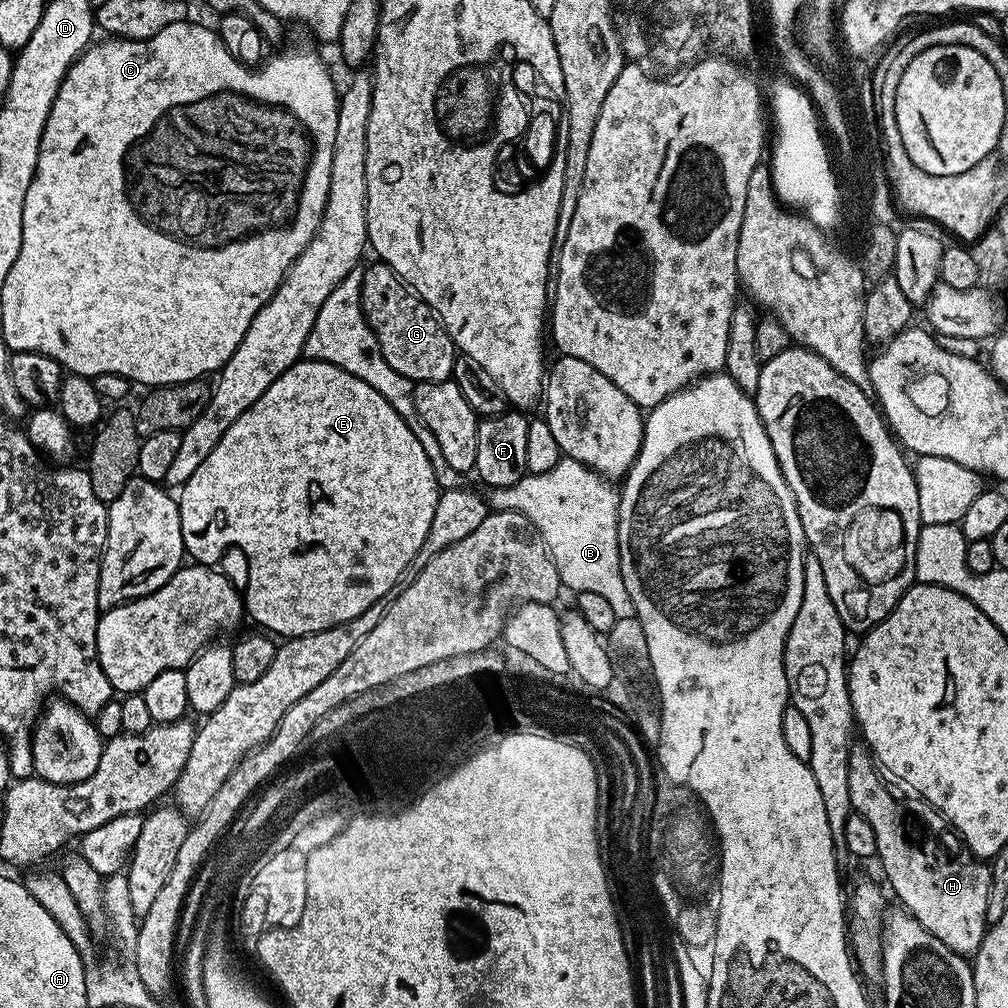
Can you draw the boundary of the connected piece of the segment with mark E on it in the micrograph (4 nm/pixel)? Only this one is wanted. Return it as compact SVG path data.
M301 358L297 360L294 366L287 368L281 376L273 379L272 385L266 390L266 394L262 394L262 398L258 398L258 402L254 402L254 406L246 409L234 422L234 426L230 426L230 430L226 430L226 434L222 434L218 446L214 446L214 450L210 450L206 462L202 462L202 466L198 466L198 470L194 470L194 474L190 474L188 481L179 489L178 503L180 505L180 521L182 522L182 542L185 553L189 557L193 556L196 559L193 561L200 566L219 565L218 562L223 558L224 551L227 548L236 547L248 559L248 585L242 588L242 599L247 615L249 617L252 615L252 620L256 626L280 638L309 636L327 628L336 628L339 624L348 624L352 619L363 614L364 611L370 610L375 603L383 600L390 588L400 580L400 575L412 566L412 560L418 554L418 550L422 550L422 542L426 542L426 534L430 534L430 521L434 518L434 506L438 506L441 491L440 483L434 478L434 470L430 470L430 458L426 458L426 450L422 450L422 445L419 444L418 438L414 438L410 426L406 426L406 422L402 422L398 410L394 410L394 406L390 406L390 402L386 402L386 398L382 398L382 394L378 394L378 390L374 390L374 386L366 386L366 382L362 382L362 378L354 378L354 374L346 374L346 370L342 370L330 362Z

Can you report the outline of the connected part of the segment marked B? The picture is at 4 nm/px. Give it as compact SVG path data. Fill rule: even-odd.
M561 458L546 474L528 472L514 486L493 488L487 493L493 512L522 514L538 530L558 566L560 583L569 593L589 592L599 596L614 609L617 621L632 620L636 607L622 582L618 550L618 510L620 497L612 489L613 481L586 467L582 462Z

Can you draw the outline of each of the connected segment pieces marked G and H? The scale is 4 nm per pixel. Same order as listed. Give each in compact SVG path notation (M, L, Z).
M375 263L364 268L362 310L370 330L374 330L378 338L382 358L386 358L398 374L414 382L433 384L449 379L457 367L458 349L436 311L409 288L390 265Z
M905 839L900 843L900 848L892 848L892 852L884 850L884 858L878 864L888 875L889 886L904 903L901 904L903 911L926 926L938 942L950 946L954 954L972 958L980 949L990 924L986 918L986 902L992 885L992 869L987 863L973 862L971 859L951 860L948 852L952 847L949 840L943 840L939 846L923 852L918 845Z

